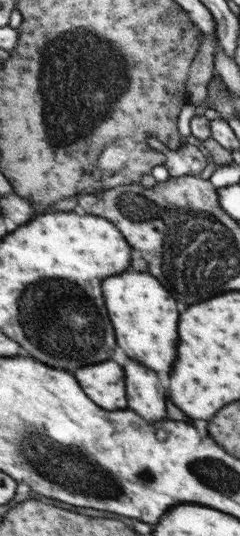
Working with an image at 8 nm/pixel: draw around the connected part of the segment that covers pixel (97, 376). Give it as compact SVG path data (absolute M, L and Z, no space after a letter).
M105 361L105 365L93 365L89 369L77 369L73 373L81 385L85 385L85 393L101 405L101 409L125 409L125 391L123 391L123 371L117 363Z

